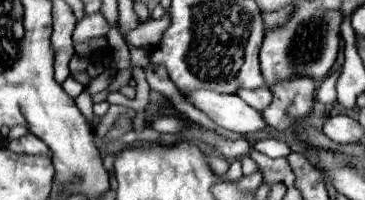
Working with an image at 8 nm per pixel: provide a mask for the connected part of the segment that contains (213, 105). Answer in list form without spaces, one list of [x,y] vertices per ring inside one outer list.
[[[198,89],[186,99],[224,129],[236,133],[254,133],[266,127],[262,113],[244,103],[238,95],[220,95],[216,91]]]

